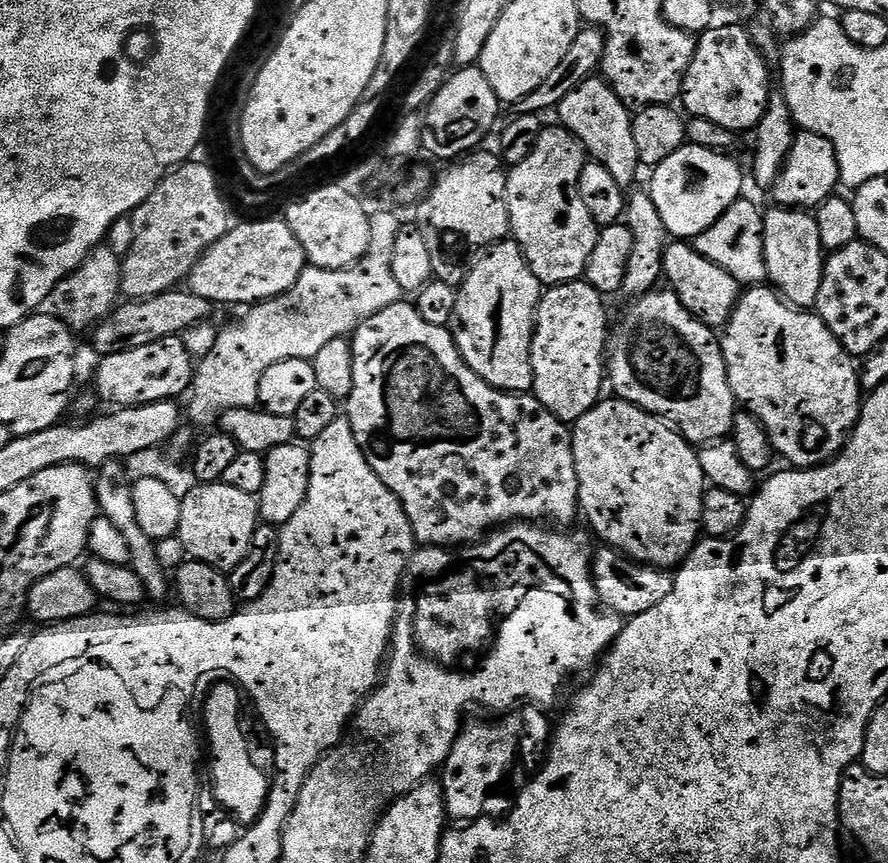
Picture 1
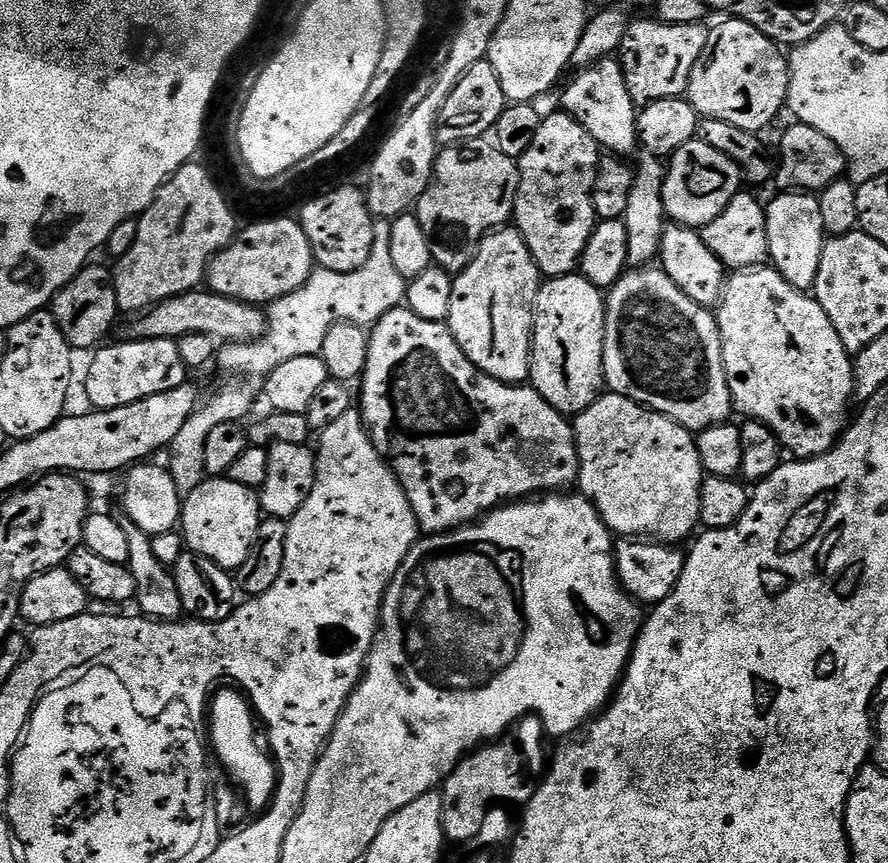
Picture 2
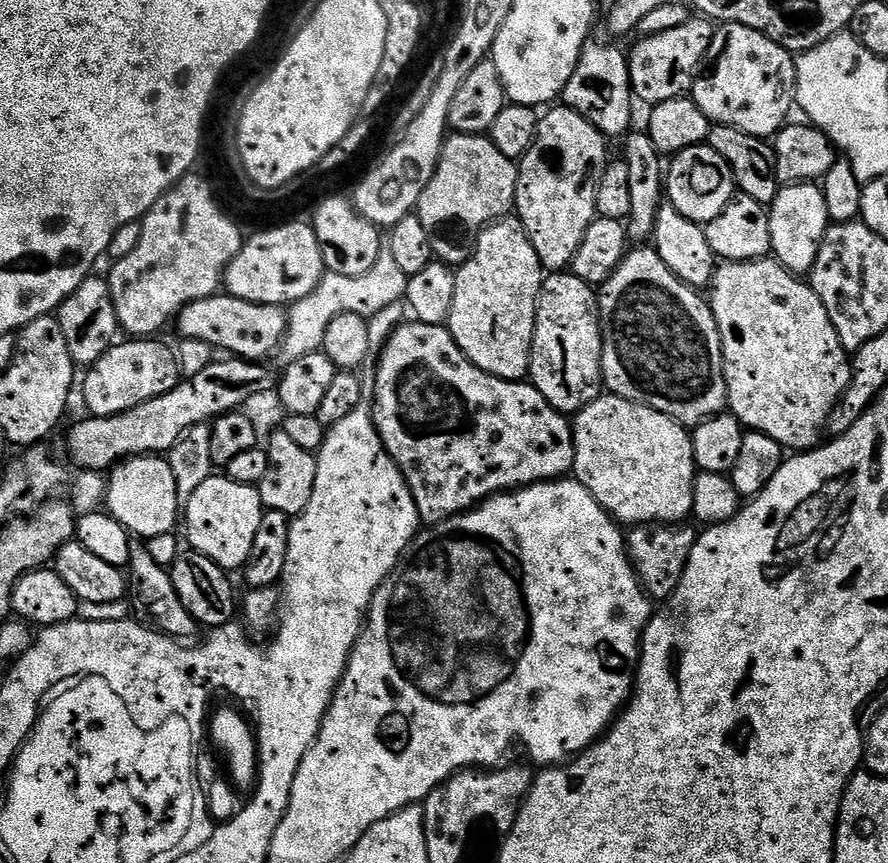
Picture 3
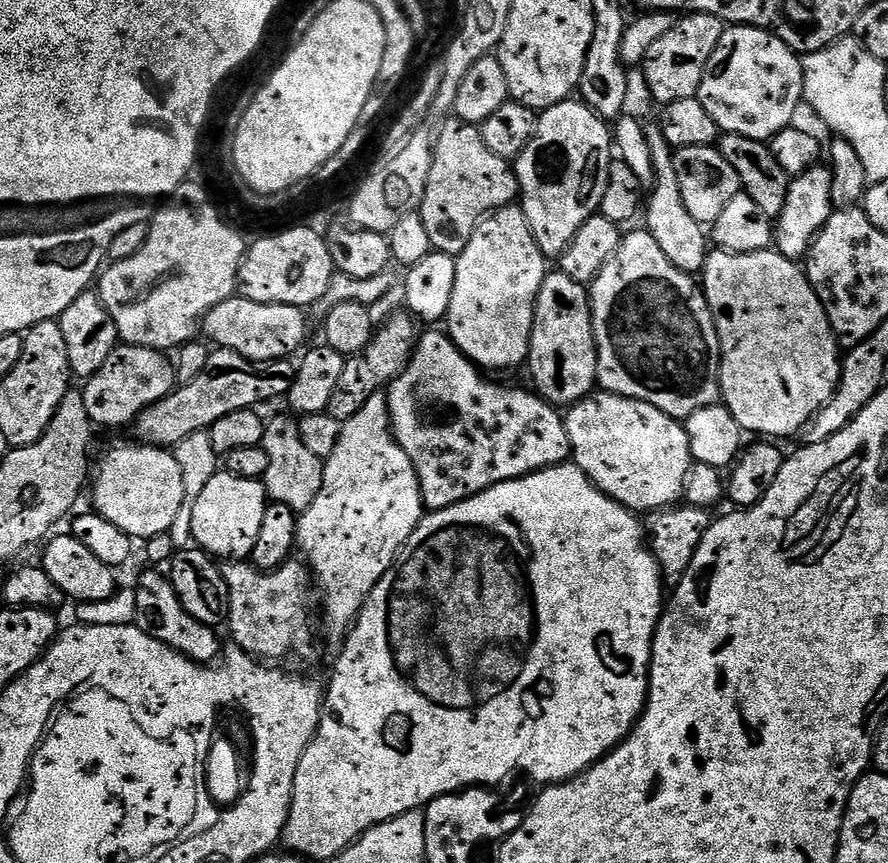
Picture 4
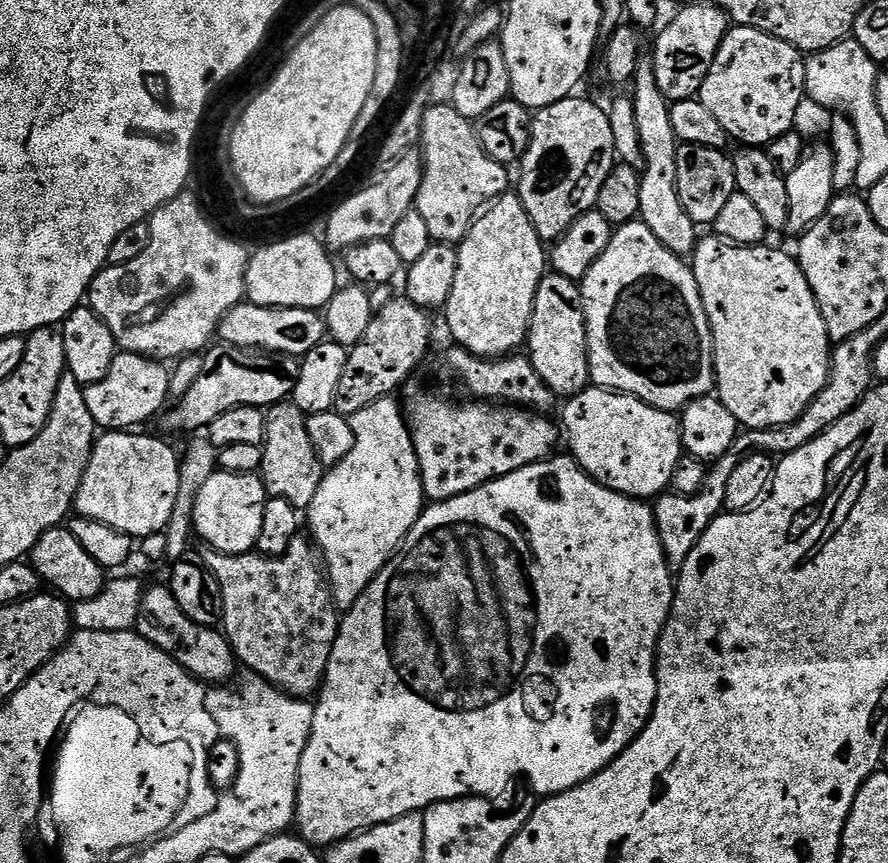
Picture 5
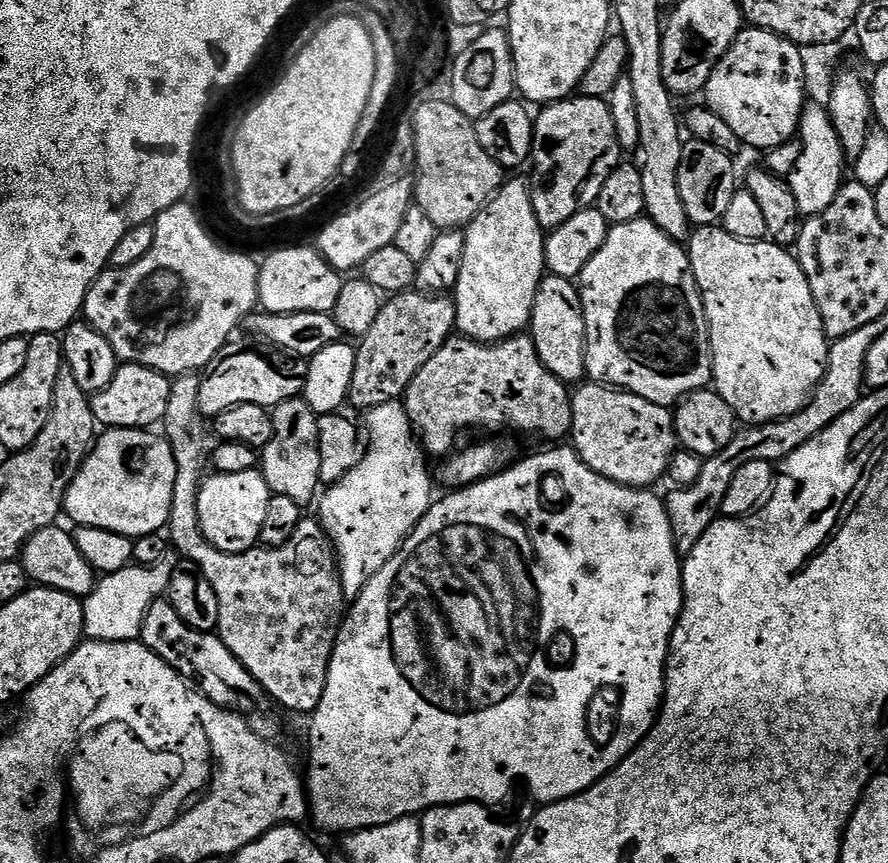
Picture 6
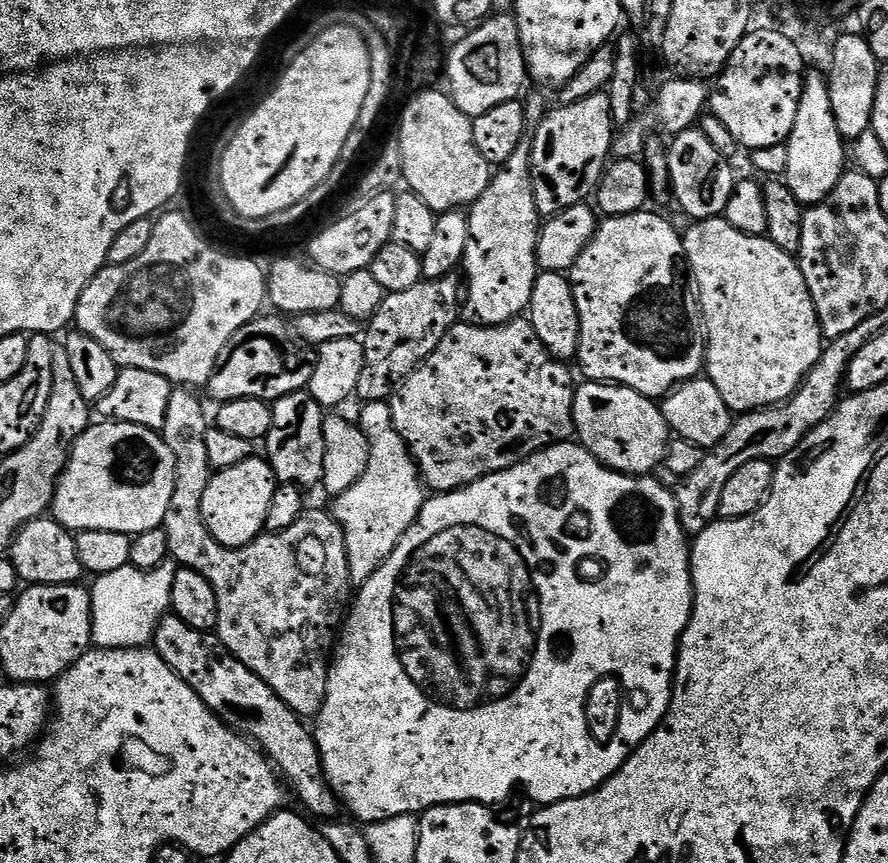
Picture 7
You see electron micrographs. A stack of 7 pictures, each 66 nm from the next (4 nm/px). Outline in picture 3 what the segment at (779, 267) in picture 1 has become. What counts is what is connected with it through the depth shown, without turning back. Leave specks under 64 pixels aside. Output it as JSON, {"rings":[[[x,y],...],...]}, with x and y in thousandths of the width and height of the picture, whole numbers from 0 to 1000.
{"rings":[[[922,212],[885,213],[872,229],[865,241],[867,253],[868,295],[874,305],[892,316],[904,321],[913,316],[917,304],[921,299],[921,290],[930,267],[935,263],[928,219]]]}

